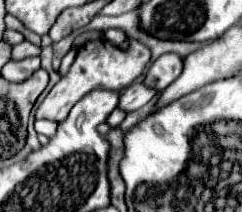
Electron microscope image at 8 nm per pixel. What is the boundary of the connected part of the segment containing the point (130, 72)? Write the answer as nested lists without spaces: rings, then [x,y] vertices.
[[[98,39],[98,41],[86,43],[78,51],[78,55],[76,55],[74,63],[70,65],[68,73],[52,87],[48,97],[38,107],[36,119],[50,119],[50,121],[62,123],[68,117],[70,109],[76,105],[76,101],[82,99],[84,93],[88,93],[88,91],[92,91],[96,87],[120,92],[142,75],[142,71],[146,69],[148,61],[150,61],[150,49],[146,45],[142,45],[140,41],[136,41],[136,39],[130,39],[128,51],[112,45],[106,39]]]

